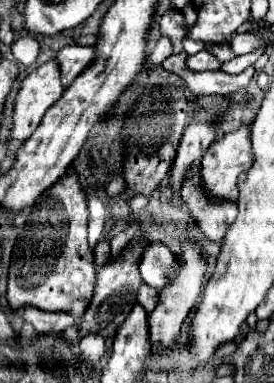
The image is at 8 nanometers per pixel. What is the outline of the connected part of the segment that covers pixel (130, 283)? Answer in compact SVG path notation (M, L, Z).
M126 251L126 255L122 255L122 259L114 259L112 265L98 267L96 283L94 283L94 295L92 295L86 311L76 319L78 337L70 341L72 347L78 347L84 335L102 333L104 337L108 337L116 331L116 327L122 325L122 319L126 319L130 307L136 301L136 289L142 283L142 277L138 275L138 269L134 267L134 259L138 259L138 253Z

